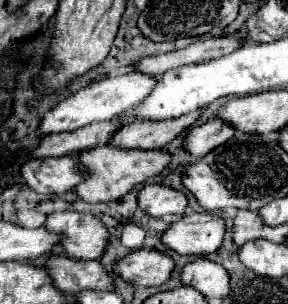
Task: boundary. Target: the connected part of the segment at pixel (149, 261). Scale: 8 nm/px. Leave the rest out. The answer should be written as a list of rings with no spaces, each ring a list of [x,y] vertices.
[[[134,250],[116,264],[116,274],[134,286],[162,286],[172,278],[174,260],[158,250]]]

